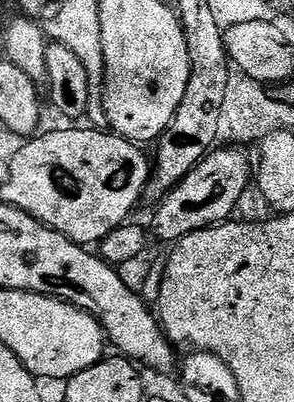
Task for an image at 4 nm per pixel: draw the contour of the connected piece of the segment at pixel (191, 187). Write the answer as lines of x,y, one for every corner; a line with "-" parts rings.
215,148
200,160
200,164
196,164
196,168
192,168
192,172
188,172
188,176
184,176
184,180
180,180
180,184
169,191
157,203
158,211
154,214
154,234
162,242
173,244
178,242
184,236
188,236
197,230
203,230
209,226
217,226
220,222
233,219
237,202
244,195
247,187
252,182
252,162
246,159
246,154
242,150
221,150

